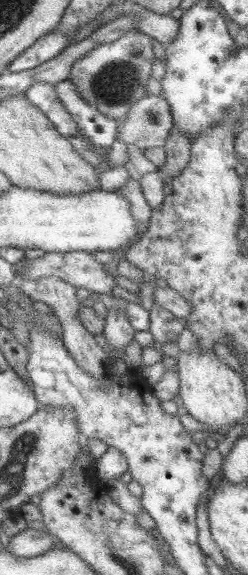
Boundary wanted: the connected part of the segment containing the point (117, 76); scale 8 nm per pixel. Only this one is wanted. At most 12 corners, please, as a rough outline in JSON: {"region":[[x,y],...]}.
{"region":[[126,33],[87,52],[69,79],[108,118],[146,98],[154,38]]}

